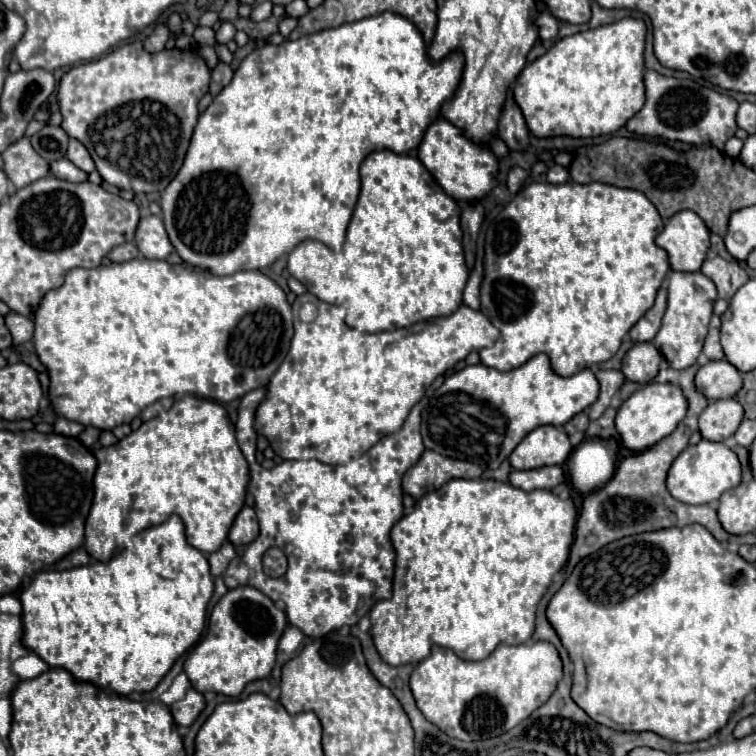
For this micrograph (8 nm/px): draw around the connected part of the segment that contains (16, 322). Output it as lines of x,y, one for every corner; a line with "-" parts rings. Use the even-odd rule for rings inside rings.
11,312
9,316
5,316
5,324
11,330
11,336
13,336
15,344
27,344
27,342
31,342
33,328
35,328
35,324
33,324
31,318
25,318
25,316
17,314
17,312

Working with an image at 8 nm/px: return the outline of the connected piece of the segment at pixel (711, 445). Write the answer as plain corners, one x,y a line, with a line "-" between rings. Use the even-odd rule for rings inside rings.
701,440
695,446
685,448
673,462
667,476
667,490
673,498
685,504
709,504
717,500
725,490
737,488
741,482
741,464
737,454
721,442

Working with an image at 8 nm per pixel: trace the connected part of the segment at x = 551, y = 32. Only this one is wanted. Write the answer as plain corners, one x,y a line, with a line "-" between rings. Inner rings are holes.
543,12
537,18
537,28
539,28
539,38
541,40
555,40
559,32
559,20
553,18
551,12

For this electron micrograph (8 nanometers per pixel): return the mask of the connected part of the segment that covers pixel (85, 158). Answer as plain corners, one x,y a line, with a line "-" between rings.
75,138
69,142
69,150
67,150
67,158
81,170
85,172
93,172
95,170
95,164
93,164
93,158
89,156
89,152
85,150
85,146
81,142
77,142

